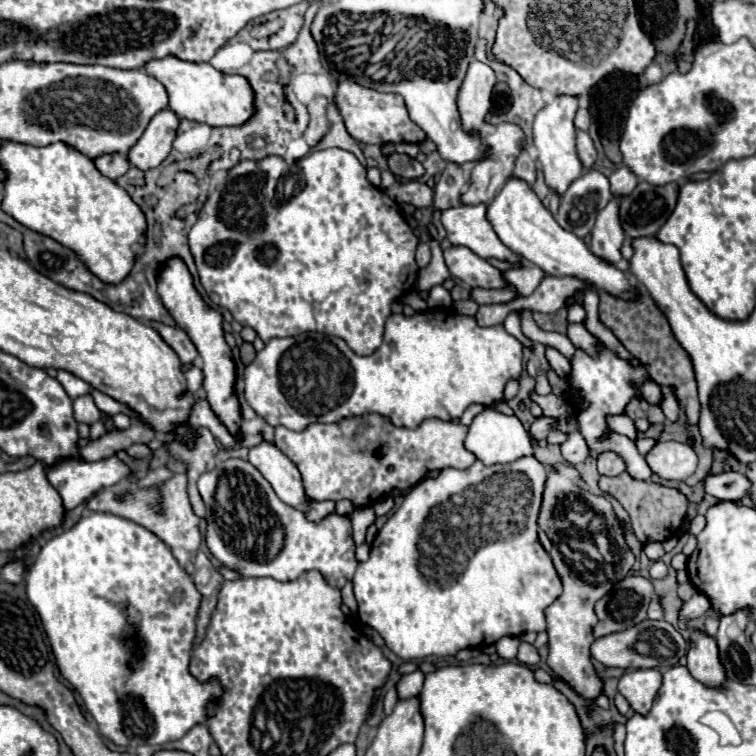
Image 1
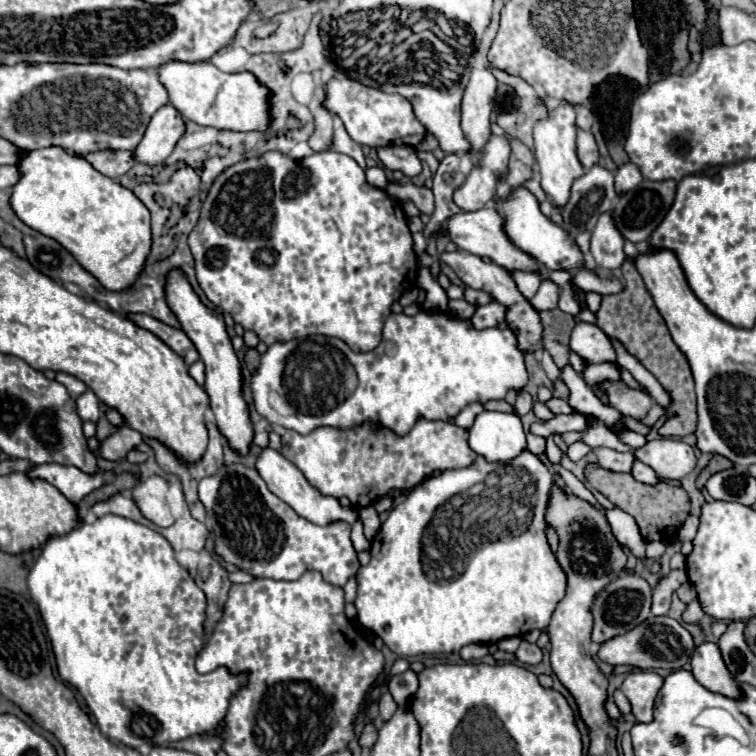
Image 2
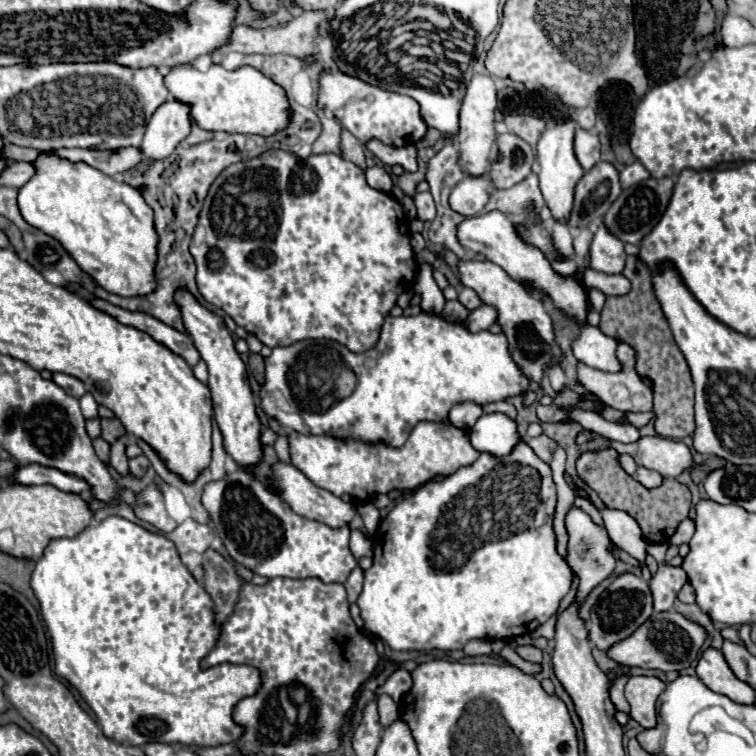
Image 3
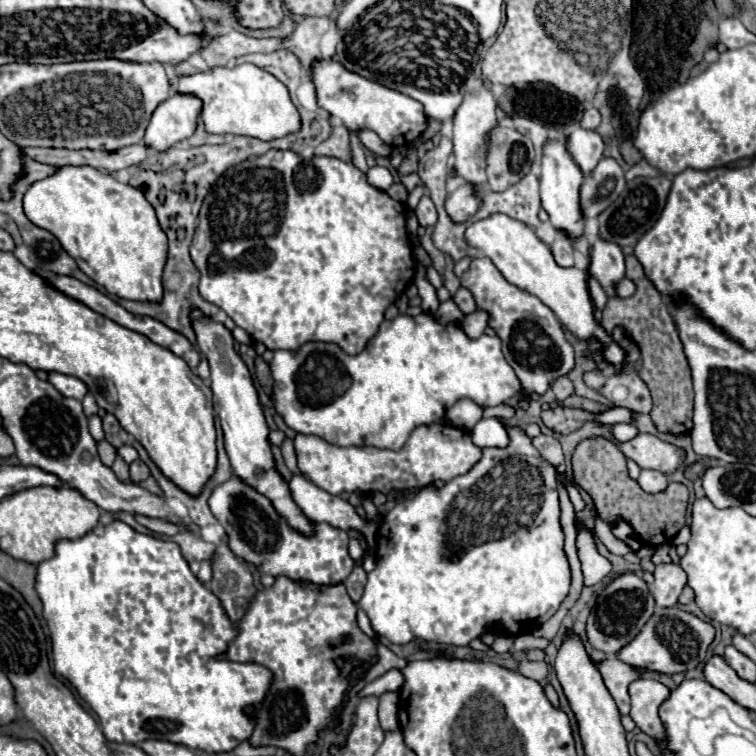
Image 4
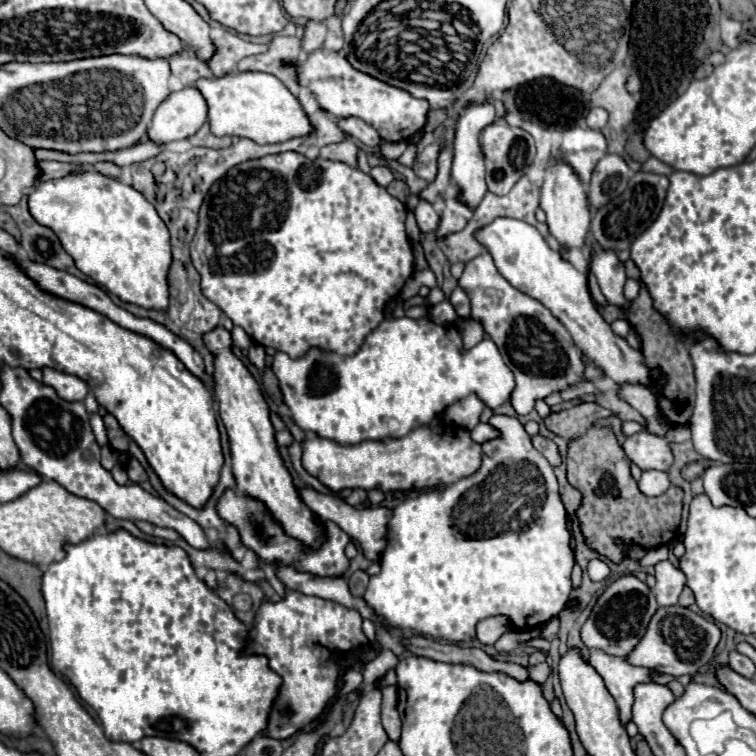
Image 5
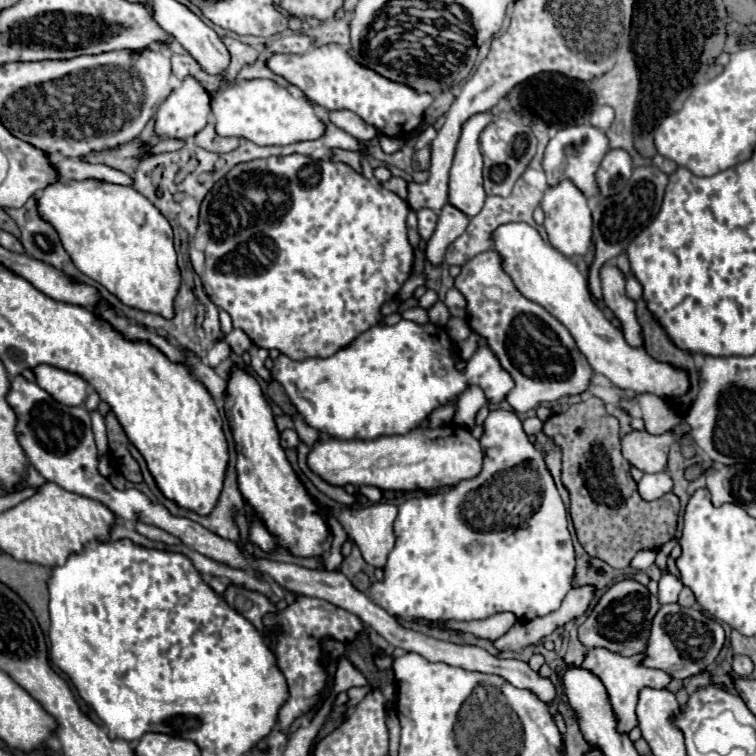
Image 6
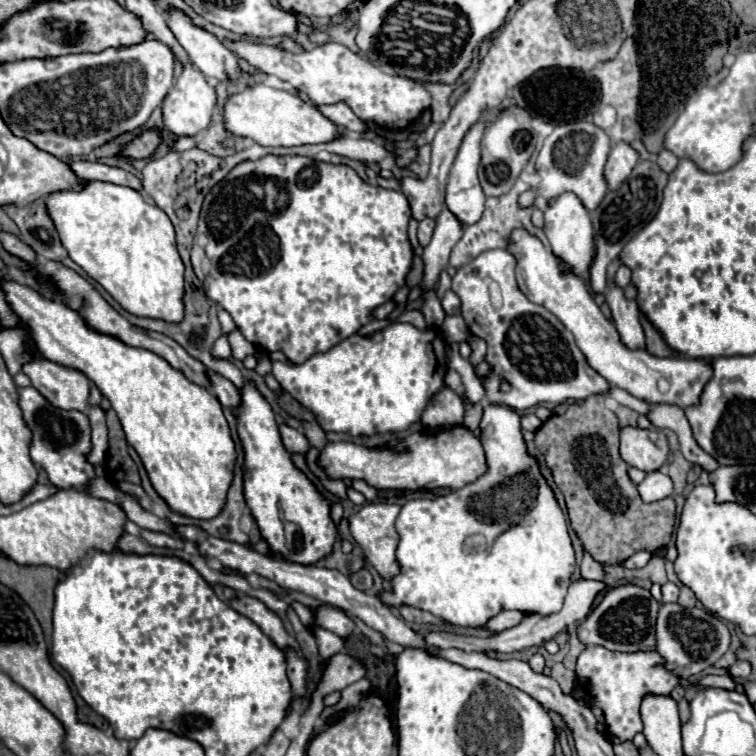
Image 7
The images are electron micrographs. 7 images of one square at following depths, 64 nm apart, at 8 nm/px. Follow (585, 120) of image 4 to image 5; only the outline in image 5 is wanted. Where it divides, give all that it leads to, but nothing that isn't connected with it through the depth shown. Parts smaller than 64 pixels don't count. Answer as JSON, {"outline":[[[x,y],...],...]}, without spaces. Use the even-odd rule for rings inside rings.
{"outline":[[[592,108],[592,110],[588,112],[586,122],[588,122],[590,128],[600,130],[600,128],[604,128],[604,126],[608,124],[608,112],[606,112],[604,108]]]}

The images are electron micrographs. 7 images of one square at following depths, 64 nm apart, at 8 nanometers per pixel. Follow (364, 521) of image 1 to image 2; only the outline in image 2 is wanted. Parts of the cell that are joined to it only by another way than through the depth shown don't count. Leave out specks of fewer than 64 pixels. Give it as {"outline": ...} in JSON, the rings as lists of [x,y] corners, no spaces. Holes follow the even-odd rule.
{"outline":[[[356,520],[352,524],[352,544],[354,544],[354,550],[356,552],[364,552],[364,550],[370,548],[370,542],[366,540],[366,536],[362,532],[362,522],[360,520]]]}

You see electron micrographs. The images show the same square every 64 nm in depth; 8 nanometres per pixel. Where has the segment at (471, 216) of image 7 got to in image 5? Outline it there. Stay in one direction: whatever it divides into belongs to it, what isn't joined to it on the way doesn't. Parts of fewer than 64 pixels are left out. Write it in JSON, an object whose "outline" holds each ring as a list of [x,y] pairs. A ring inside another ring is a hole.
{"outline":[[[472,104],[464,108],[456,122],[456,138],[454,138],[454,162],[452,162],[452,184],[458,190],[458,200],[466,204],[470,210],[476,210],[486,194],[484,182],[484,154],[478,144],[480,132],[494,122],[494,106],[492,104]]]}

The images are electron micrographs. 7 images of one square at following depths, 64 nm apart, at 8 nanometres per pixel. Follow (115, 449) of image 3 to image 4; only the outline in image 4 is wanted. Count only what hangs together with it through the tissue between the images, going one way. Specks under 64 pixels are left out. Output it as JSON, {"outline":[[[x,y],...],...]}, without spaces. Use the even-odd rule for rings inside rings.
{"outline":[[[116,458],[111,469],[120,481],[125,482],[129,479],[129,465],[122,458]]]}

